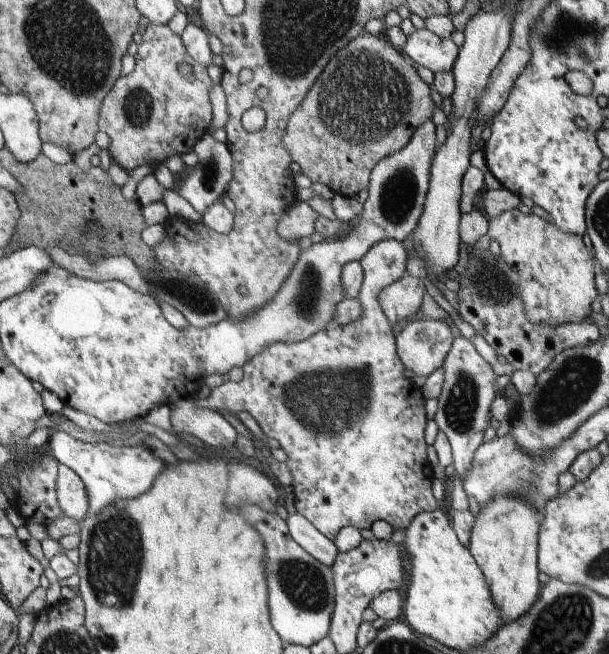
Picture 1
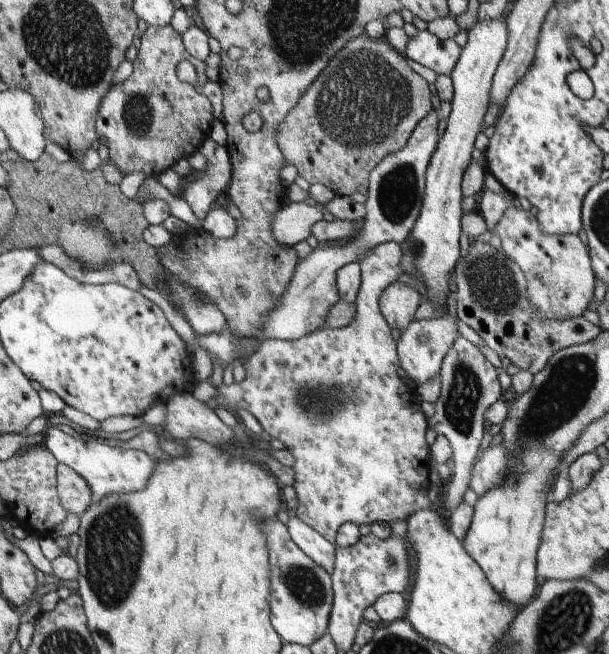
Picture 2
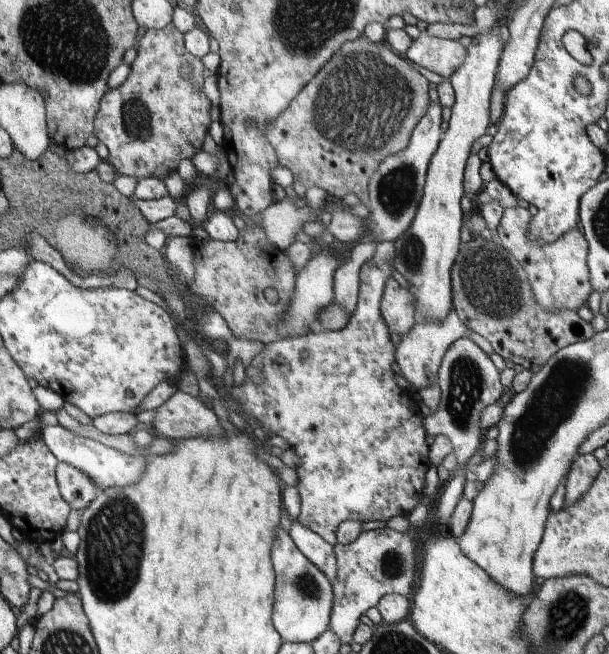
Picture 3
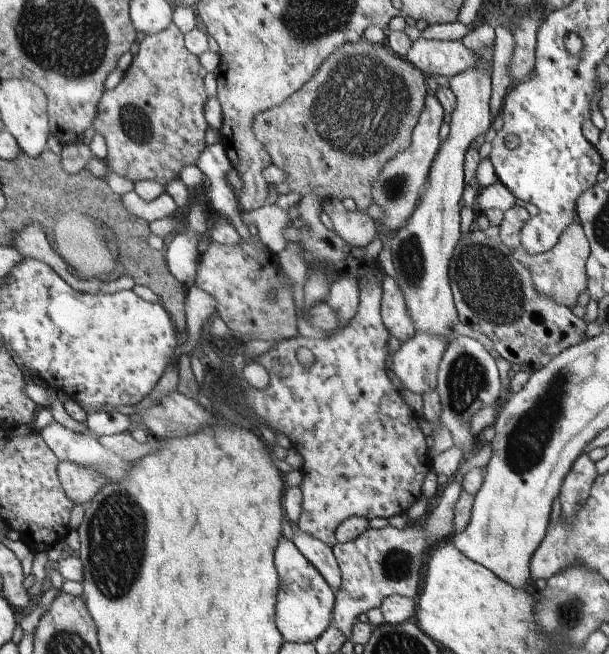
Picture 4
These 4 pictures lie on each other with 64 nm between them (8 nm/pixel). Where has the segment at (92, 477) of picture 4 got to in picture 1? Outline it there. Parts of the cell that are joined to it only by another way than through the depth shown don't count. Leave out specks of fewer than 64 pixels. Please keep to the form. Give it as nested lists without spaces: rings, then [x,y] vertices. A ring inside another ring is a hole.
[[[57,464],[55,490],[57,490],[57,502],[63,510],[63,514],[73,518],[77,524],[81,524],[89,510],[87,490],[85,490],[81,478],[69,466]]]

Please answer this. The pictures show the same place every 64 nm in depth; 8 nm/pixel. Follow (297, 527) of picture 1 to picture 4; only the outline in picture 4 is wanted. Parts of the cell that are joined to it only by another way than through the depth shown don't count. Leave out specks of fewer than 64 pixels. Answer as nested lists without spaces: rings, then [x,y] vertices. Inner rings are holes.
[[[293,528],[293,532],[289,532],[289,538],[299,554],[323,576],[323,580],[335,592],[335,588],[339,586],[339,566],[335,562],[333,548],[323,544],[319,538],[303,532],[301,528]]]

